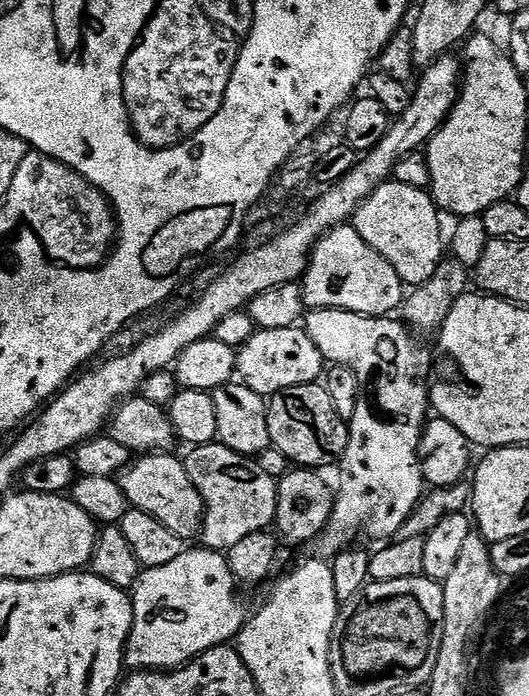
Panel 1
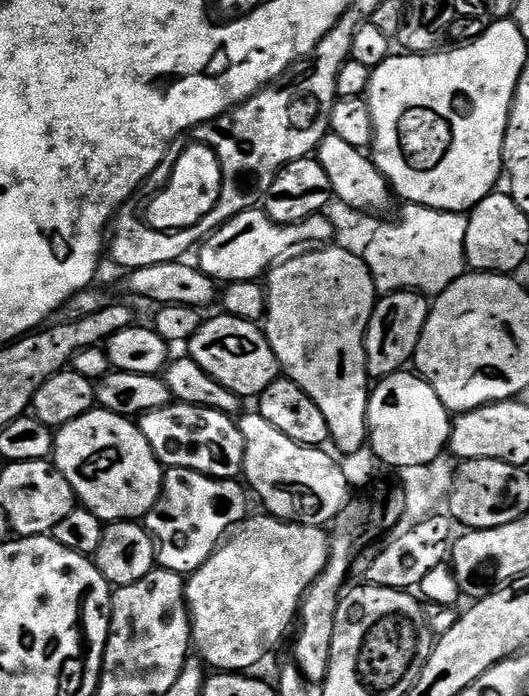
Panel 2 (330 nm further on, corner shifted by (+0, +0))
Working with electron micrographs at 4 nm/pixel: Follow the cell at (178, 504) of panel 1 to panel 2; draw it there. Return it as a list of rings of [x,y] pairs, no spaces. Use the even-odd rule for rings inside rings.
[[[99,406],[74,418],[74,422],[63,424],[55,433],[54,463],[66,482],[70,482],[70,486],[76,491],[77,501],[89,512],[93,512],[101,522],[136,522],[147,516],[160,497],[160,487],[164,484],[166,471],[154,450],[150,450],[150,442],[146,442],[139,427],[129,417],[108,412]]]

